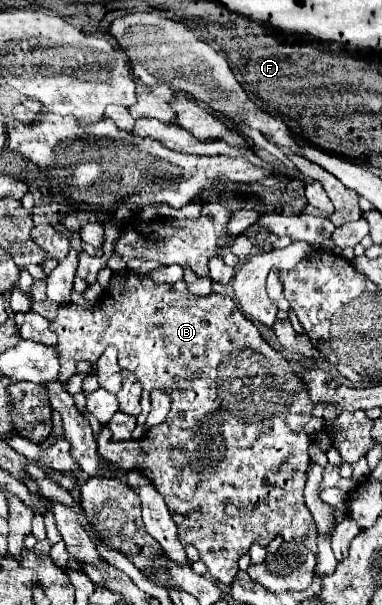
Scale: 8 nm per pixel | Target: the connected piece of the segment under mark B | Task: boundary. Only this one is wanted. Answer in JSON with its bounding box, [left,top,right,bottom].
[50,271,318,585]

